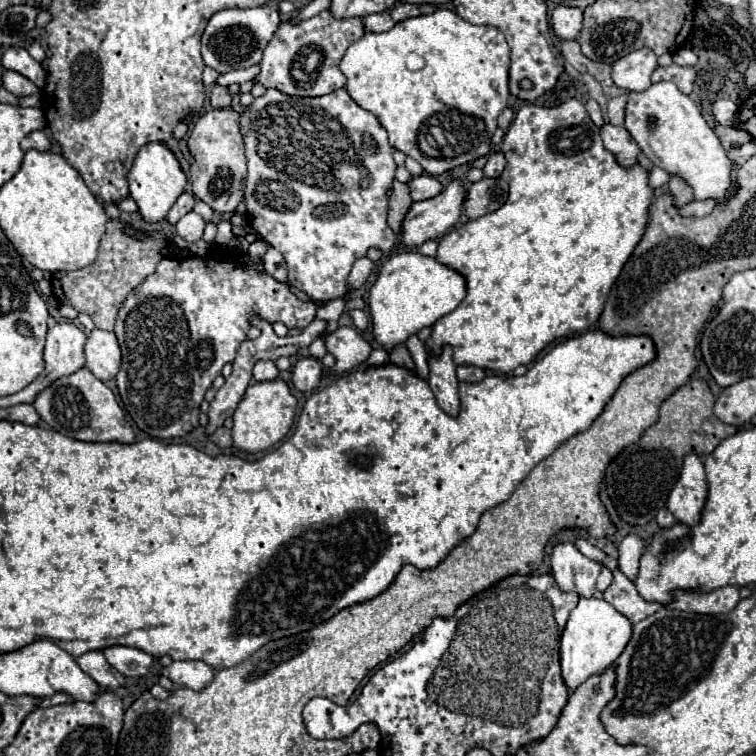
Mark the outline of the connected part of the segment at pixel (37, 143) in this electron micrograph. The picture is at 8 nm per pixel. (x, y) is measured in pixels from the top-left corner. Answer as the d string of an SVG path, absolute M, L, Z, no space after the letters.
M42 130L30 132L30 134L22 140L22 150L30 150L30 148L40 150L40 152L50 150L50 140L48 140L48 136L46 136Z

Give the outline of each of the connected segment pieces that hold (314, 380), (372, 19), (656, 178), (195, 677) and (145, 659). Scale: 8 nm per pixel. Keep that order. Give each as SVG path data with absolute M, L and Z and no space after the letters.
M302 358L292 370L292 382L300 392L312 392L320 384L322 362L316 358Z
M380 12L380 14L370 14L364 18L364 26L368 32L386 32L394 26L396 22L390 18L388 12Z
M658 166L652 168L652 172L650 172L650 186L658 188L658 186L666 184L668 180L670 180L670 174L666 174L666 170L662 170L662 168L658 168Z
M172 662L162 672L166 678L170 678L178 686L186 686L192 690L202 690L214 680L214 668L206 662Z
M130 646L104 648L106 660L124 676L144 676L152 666L152 656Z

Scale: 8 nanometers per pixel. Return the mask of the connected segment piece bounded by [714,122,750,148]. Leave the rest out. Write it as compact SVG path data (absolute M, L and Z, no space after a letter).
M718 122L714 124L714 132L720 138L720 142L726 144L726 148L730 148L730 144L746 144L746 142L750 142L750 136L746 132L730 128L730 126L722 126Z

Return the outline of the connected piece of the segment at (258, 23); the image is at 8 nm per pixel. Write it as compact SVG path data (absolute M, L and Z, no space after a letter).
M258 6L258 8L230 8L216 12L204 34L202 34L202 58L204 62L218 70L218 72L230 72L232 68L248 68L252 64L258 64L262 60L262 52L274 32L280 26L280 14L274 6Z

